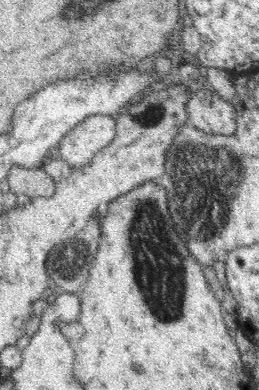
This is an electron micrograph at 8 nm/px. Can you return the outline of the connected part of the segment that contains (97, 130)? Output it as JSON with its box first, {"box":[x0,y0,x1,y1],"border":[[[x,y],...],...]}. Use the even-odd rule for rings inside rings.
{"box":[59,114,116,168],"border":[[[96,114],[86,117],[59,143],[61,159],[72,168],[88,165],[94,156],[112,143],[116,135],[115,118]]]}

